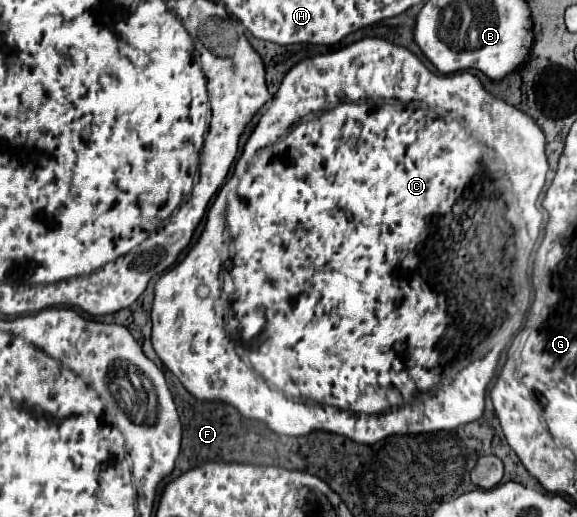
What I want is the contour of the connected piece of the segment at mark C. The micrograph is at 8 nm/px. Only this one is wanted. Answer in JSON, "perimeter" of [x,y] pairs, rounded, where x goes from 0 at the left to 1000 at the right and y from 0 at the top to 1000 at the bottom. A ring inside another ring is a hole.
{"perimeter":[[[643,72],[581,103],[525,114],[494,145],[480,188],[428,269],[400,344],[366,397],[352,455],[328,482],[321,501],[269,547],[269,582],[262,598],[262,660],[269,683],[331,764],[397,779],[414,791],[418,803],[463,818],[484,841],[532,841],[556,830],[598,841],[619,857],[653,857],[685,838],[744,838],[827,814],[837,803],[844,741],[861,727],[868,679],[880,673],[896,636],[906,629],[922,576],[919,536],[924,501],[941,464],[936,393],[948,327],[945,261],[934,253],[934,242],[917,222],[847,184],[834,157],[813,137],[785,145],[747,141],[709,95]],[[795,226],[809,238],[823,269],[809,261],[806,238]],[[837,397],[847,397],[847,416],[837,412]]]}

